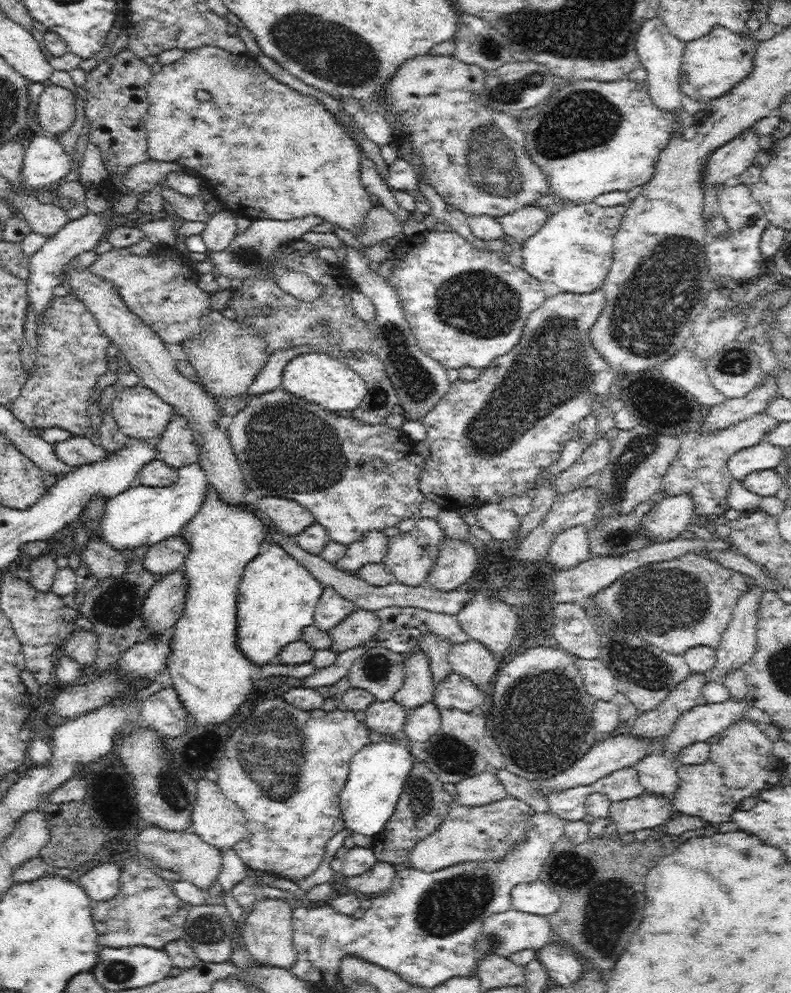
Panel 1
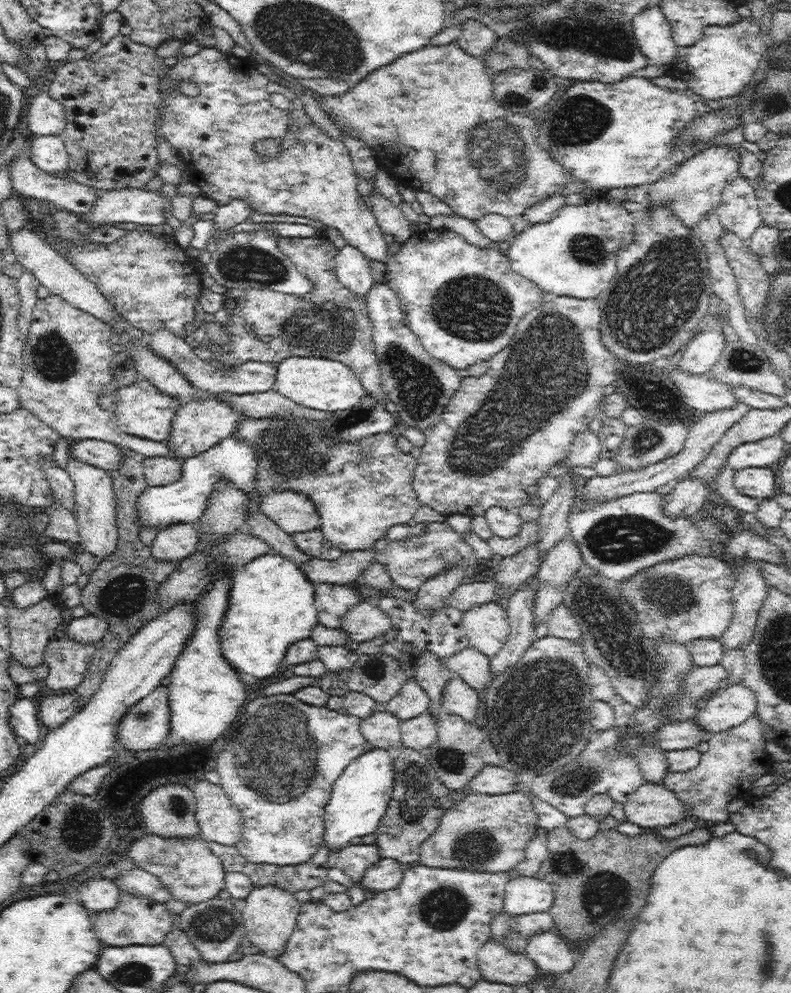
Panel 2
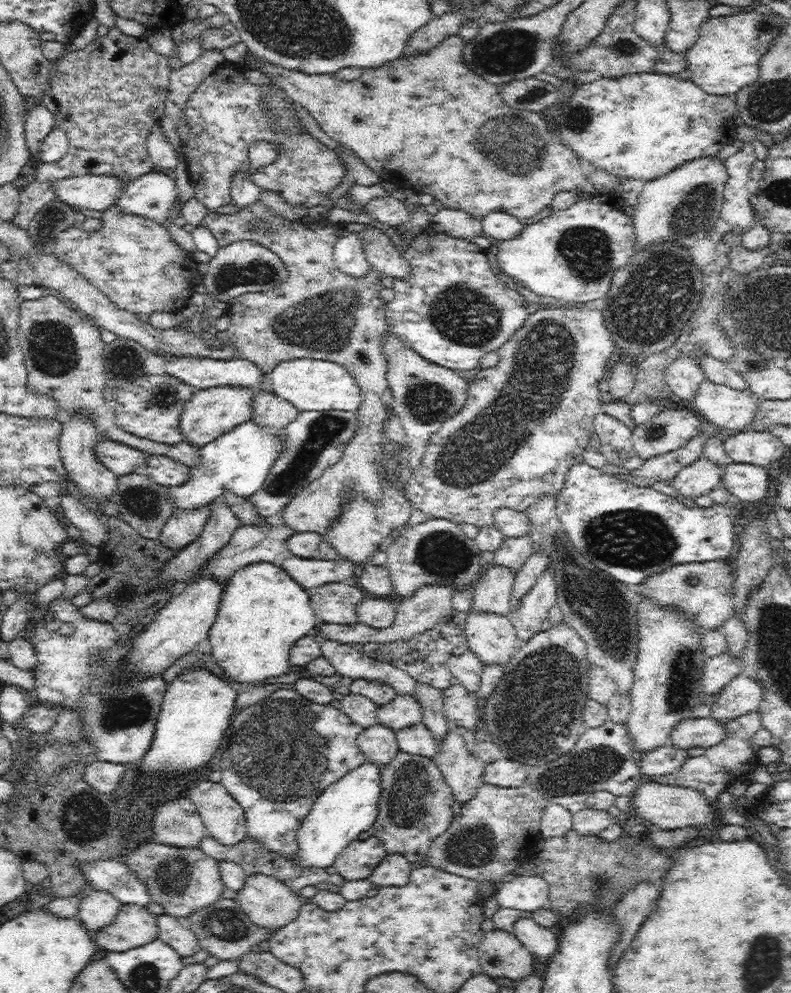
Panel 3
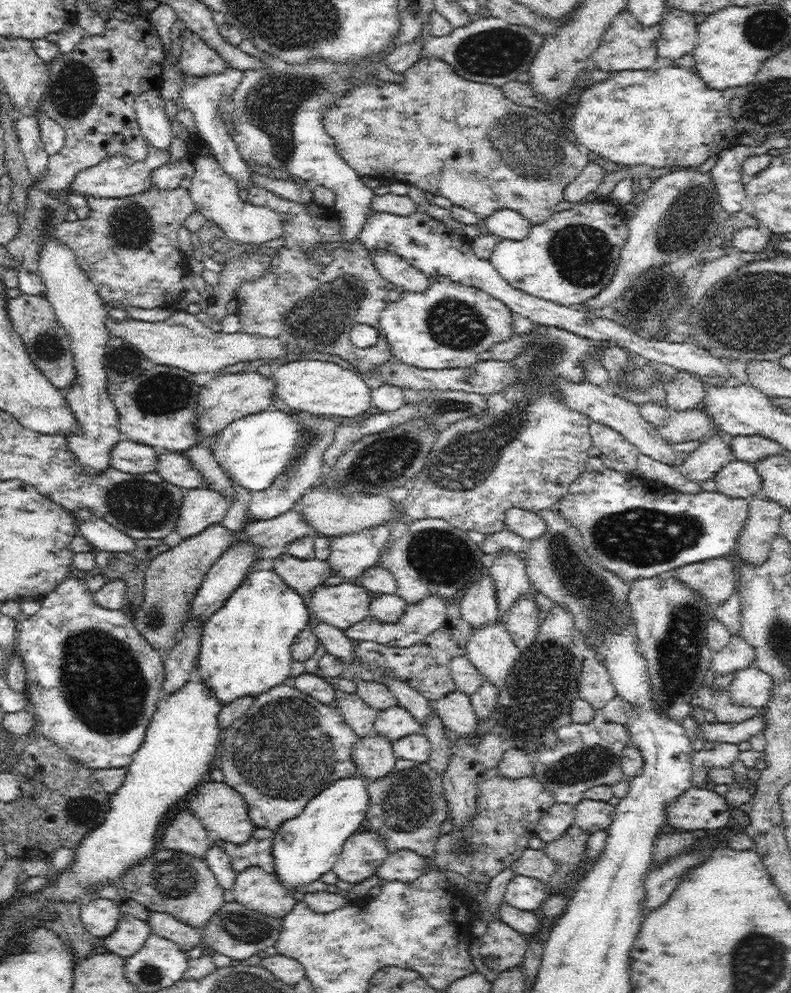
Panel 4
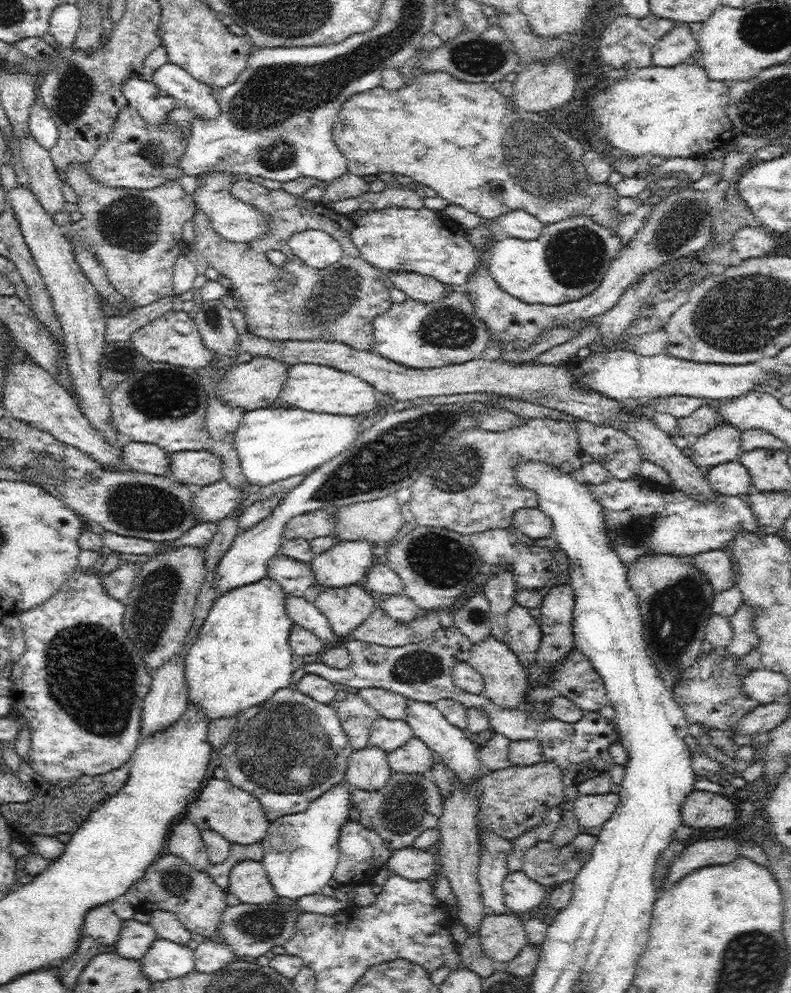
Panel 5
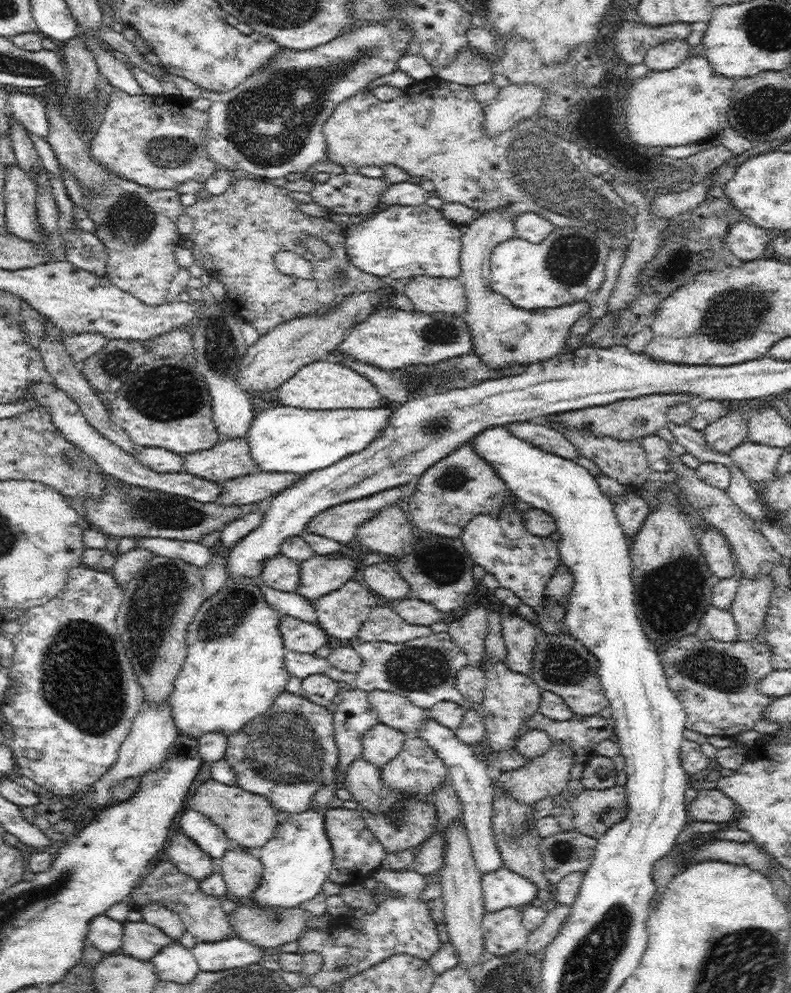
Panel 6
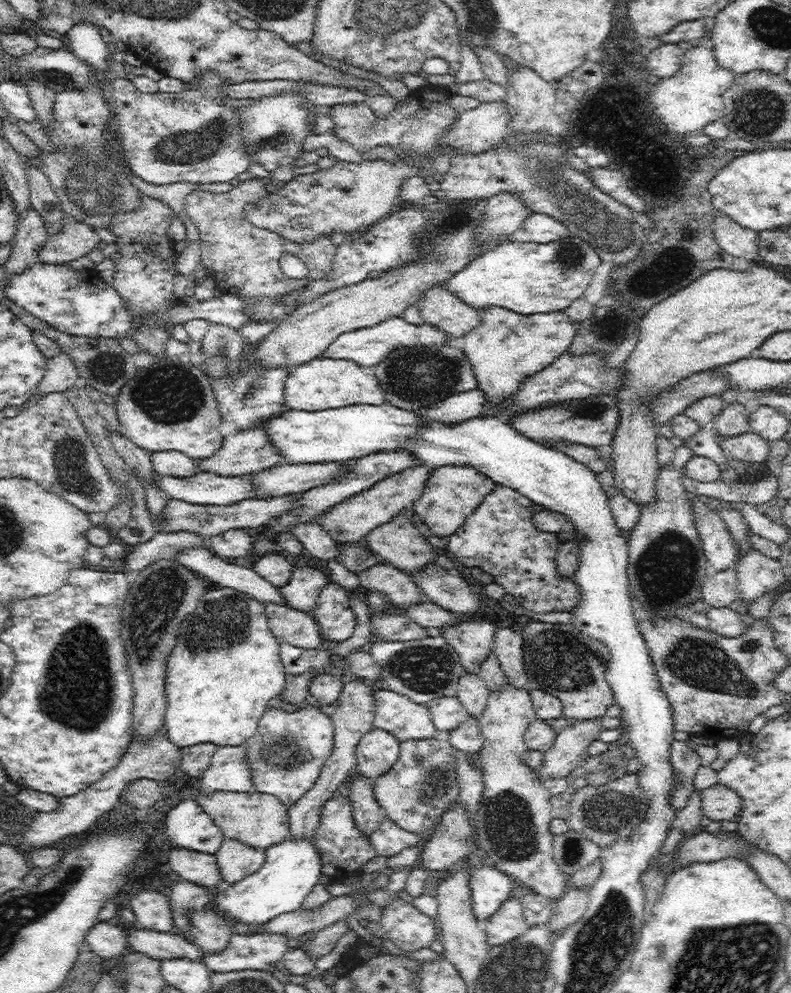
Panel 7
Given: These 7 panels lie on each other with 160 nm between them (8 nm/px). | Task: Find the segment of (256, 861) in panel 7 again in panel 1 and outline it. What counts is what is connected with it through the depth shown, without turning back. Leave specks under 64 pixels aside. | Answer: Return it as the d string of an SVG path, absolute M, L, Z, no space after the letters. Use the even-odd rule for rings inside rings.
M260 896L250 908L251 913L248 915L244 924L240 926L238 939L250 954L250 958L267 964L268 966L278 966L291 970L292 965L298 958L298 953L293 945L293 910L288 899L269 898Z

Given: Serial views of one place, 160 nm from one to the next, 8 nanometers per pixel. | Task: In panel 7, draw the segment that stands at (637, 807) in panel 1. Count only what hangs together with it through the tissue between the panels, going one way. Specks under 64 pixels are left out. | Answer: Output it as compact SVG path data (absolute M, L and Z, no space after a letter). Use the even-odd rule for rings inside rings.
M716 783L709 788L699 791L703 814L710 820L732 820L732 816L739 814L741 796L725 784Z

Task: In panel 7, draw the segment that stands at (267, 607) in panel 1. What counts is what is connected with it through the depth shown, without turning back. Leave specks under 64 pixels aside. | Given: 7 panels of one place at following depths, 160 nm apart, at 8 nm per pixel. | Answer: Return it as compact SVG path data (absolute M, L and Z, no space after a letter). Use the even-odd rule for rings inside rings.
M234 588L206 591L199 598L197 609L182 622L176 646L166 662L166 736L180 748L204 742L212 742L218 747L245 744L256 734L268 702L284 690L284 682L286 672L279 655L279 640L268 626L264 603Z

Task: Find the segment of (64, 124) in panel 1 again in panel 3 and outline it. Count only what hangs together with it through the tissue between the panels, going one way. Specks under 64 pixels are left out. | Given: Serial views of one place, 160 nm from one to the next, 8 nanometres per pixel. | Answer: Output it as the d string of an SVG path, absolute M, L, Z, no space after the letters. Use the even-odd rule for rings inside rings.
M36 102L29 107L24 124L24 139L26 139L26 145L28 145L29 158L37 162L40 160L39 148L41 142L56 125L54 115L42 102ZM31 152L33 154L30 154Z

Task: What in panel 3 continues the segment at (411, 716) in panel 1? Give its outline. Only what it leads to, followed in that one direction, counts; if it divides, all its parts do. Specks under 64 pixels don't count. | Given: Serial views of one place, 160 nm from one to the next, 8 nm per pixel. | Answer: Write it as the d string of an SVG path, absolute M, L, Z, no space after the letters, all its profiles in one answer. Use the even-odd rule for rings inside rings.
M420 722L415 726L404 728L396 734L396 741L400 751L411 755L422 755L426 758L434 758L438 752L436 740L431 731Z

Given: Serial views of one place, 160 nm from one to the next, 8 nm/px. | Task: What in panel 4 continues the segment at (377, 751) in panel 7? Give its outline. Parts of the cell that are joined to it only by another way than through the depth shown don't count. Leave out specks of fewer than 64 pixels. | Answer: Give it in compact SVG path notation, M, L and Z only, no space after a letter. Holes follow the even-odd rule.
M392 706L379 712L373 729L374 735L382 735L393 744L405 735L423 732L422 725L414 719L406 708Z

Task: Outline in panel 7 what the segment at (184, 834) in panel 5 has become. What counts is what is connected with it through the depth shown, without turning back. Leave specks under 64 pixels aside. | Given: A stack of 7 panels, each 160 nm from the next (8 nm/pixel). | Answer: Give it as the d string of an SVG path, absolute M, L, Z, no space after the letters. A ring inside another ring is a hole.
M172 847L168 864L180 876L202 887L221 887L223 880L216 855Z

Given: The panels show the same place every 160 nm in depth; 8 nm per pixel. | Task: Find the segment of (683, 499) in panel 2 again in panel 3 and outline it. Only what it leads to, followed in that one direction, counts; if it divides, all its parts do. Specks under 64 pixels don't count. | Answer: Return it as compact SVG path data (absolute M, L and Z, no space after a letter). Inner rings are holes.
M700 456L694 464L680 469L673 478L672 488L680 498L696 498L722 486L723 467Z

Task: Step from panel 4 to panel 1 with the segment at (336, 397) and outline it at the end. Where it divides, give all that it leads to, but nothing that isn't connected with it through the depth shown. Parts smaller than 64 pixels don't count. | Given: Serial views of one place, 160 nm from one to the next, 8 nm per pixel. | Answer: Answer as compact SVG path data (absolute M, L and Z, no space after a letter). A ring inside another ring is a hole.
M306 353L294 358L282 373L282 388L298 396L322 405L327 411L350 412L358 408L367 394L367 386L363 378L354 373L343 358L332 358L324 353Z

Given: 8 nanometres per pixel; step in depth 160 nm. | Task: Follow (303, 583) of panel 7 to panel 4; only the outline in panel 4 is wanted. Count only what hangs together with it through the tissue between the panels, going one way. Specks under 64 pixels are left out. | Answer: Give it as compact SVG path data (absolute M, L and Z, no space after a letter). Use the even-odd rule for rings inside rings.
M393 523L365 528L352 534L335 536L330 541L328 563L334 574L349 578L351 582L378 564L382 548L388 545Z

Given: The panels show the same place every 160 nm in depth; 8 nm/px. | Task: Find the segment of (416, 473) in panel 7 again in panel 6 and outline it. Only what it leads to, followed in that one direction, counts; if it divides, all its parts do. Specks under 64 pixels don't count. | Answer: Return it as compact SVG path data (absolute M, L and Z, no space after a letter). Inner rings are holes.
M403 487L388 488L384 492L376 492L373 496L323 510L308 522L305 530L338 541L340 544L350 542L355 538L358 527L378 514L379 510L406 499L402 492Z

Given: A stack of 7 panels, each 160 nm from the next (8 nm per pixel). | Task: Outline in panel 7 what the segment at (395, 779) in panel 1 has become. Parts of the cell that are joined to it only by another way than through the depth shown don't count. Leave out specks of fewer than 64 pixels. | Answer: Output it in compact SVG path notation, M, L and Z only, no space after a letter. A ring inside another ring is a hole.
M289 837L284 842L266 849L265 861L260 870L240 882L219 887L215 899L216 906L223 910L224 918L231 924L264 924L279 914L300 908L307 894L318 884L320 874L323 874L322 861L315 842L309 838L291 840Z

